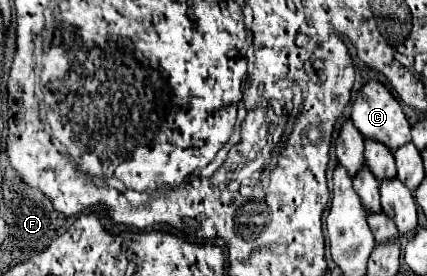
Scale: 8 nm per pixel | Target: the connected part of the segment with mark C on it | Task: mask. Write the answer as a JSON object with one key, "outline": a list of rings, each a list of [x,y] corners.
{"outline":[[[368,82],[360,90],[360,94],[352,106],[352,122],[364,140],[378,140],[380,144],[386,144],[386,148],[390,148],[390,152],[396,152],[402,144],[408,144],[408,140],[410,140],[410,124],[402,112],[400,102],[380,82]]]}

